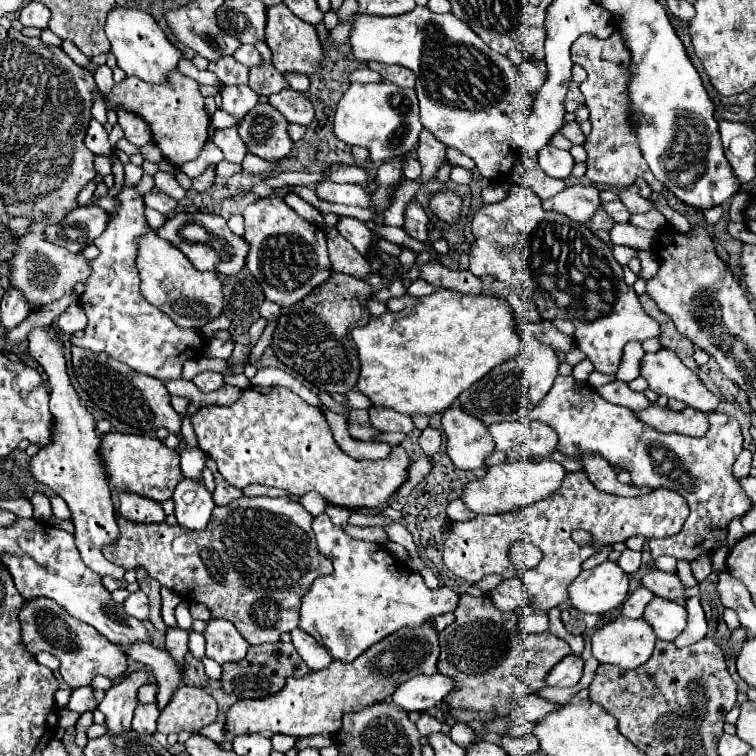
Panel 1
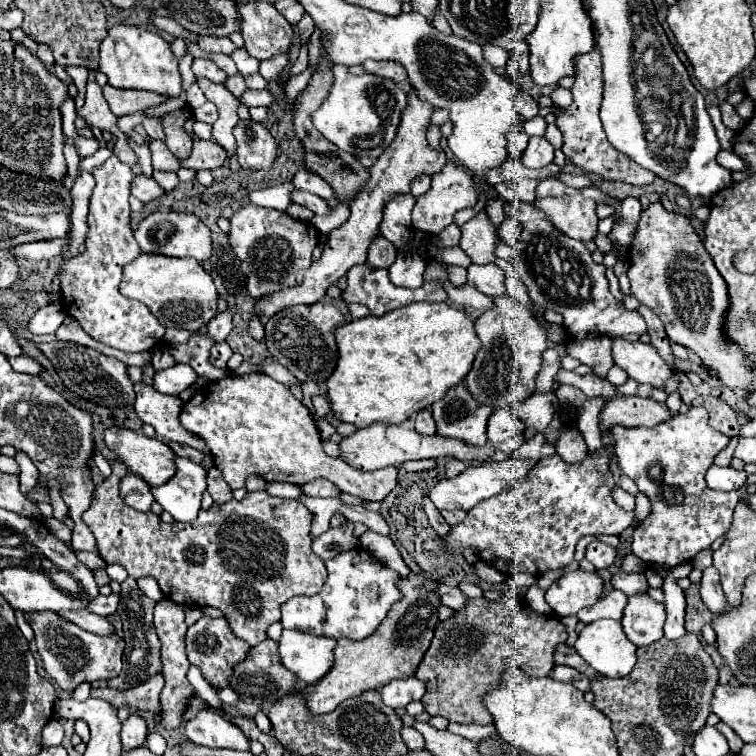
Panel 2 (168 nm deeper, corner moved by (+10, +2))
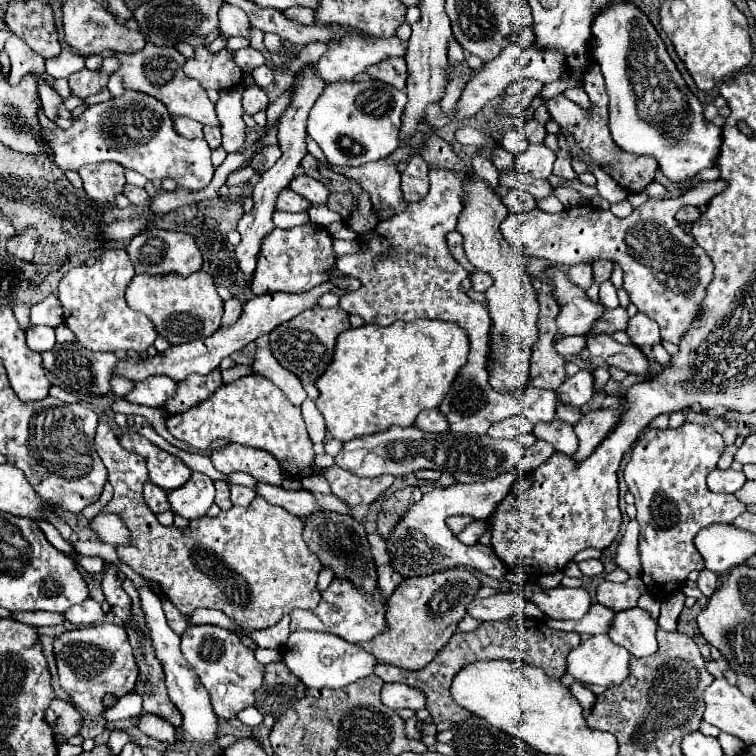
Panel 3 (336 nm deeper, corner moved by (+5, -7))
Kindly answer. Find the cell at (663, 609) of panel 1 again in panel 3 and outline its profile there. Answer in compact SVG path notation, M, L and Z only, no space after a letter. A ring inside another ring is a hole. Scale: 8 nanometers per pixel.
M639 607L615 613L607 635L613 643L625 647L633 657L649 657L657 649L657 623Z

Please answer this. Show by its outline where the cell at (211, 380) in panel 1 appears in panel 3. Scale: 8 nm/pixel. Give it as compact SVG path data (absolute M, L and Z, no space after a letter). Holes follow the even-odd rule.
M149 377L145 381L133 383L133 389L123 397L129 403L139 405L151 405L151 407L163 407L165 401L175 393L177 383L169 377Z

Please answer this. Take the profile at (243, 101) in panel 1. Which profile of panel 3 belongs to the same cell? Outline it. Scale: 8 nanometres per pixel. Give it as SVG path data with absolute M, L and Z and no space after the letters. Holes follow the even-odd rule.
M205 127L203 129L203 133L205 133L205 141L207 141L207 145L211 147L211 149L217 149L219 145L221 145L221 129L219 127Z

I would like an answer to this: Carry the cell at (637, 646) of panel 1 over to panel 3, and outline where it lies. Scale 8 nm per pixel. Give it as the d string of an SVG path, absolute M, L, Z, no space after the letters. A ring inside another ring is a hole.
M607 635L581 641L567 655L567 673L583 685L619 685L629 673L627 649L615 645Z

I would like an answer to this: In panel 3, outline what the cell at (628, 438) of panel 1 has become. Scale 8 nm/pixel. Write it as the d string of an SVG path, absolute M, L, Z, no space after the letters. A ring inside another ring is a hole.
M685 421L677 429L649 429L635 443L631 461L625 467L625 483L635 497L641 549L641 581L659 599L677 591L691 571L705 569L703 557L693 545L699 529L713 523L731 523L745 505L735 495L711 493L705 485L707 475L717 467L725 449L723 437L709 425Z

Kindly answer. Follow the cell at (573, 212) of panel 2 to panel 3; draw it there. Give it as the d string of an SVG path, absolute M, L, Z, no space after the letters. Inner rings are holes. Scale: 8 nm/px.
M718 179L711 183L695 183L681 197L649 199L625 219L615 217L593 205L565 207L561 213L545 213L539 209L527 213L509 213L501 225L501 233L517 249L521 257L535 255L549 259L553 265L595 263L599 259L613 259L623 269L623 289L631 303L653 319L661 329L661 339L679 345L689 323L699 315L699 301L711 283L713 265L707 253L695 239L681 229L675 213L683 205L706 205L711 197L721 193L727 183Z

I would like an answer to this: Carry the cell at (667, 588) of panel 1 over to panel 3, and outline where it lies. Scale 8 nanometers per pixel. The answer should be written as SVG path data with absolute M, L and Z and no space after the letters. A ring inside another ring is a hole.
M639 577L627 579L625 583L611 583L611 581L603 581L597 587L597 603L613 609L613 611L623 611L623 609L631 609L637 605L637 599L641 593L645 593L647 589L643 589L643 581L639 581Z

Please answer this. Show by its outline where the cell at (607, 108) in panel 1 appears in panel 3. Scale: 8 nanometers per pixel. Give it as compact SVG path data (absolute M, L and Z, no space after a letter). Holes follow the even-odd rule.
M593 63L587 73L585 73L585 81L583 81L583 89L589 95L589 99L593 101L593 109L591 113L587 113L585 109L581 109L579 105L571 105L571 101L567 97L553 97L547 101L547 109L553 117L553 121L557 121L561 127L569 129L575 135L575 141L579 143L579 147L607 173L611 175L621 187L625 187L627 191L643 191L653 179L655 179L655 169L657 169L657 161L651 155L635 155L635 153L625 153L623 149L619 149L615 145L615 141L611 139L609 133L609 97L605 93L605 83L603 83L603 73L599 69L597 63Z

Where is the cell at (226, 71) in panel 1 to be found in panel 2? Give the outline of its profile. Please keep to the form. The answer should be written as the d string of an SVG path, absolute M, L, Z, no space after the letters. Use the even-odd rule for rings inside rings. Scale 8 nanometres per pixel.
M194 58L194 62L192 62L192 72L196 74L196 76L204 76L204 78L208 78L208 80L212 80L212 82L218 82L218 84L224 84L226 82L226 72L222 70L222 68L218 68L218 64L214 64L212 60L208 60L208 58Z

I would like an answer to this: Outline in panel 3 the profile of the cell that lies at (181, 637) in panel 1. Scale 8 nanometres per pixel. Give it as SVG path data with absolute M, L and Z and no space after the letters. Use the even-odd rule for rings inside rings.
M143 713L143 715L139 717L139 721L137 721L137 727L139 727L145 735L149 735L149 737L153 737L153 739L157 739L157 741L163 741L163 743L173 745L173 743L179 741L177 729L175 729L171 723L167 723L167 721L163 721L161 717L157 717L157 715Z

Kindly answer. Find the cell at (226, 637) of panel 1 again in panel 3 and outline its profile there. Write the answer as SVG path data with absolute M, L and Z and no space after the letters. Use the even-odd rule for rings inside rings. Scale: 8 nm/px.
M191 625L183 631L181 639L183 657L191 663L201 683L209 691L211 705L217 717L233 719L241 709L255 703L255 691L263 685L265 667L255 659L253 651L241 639L217 625Z

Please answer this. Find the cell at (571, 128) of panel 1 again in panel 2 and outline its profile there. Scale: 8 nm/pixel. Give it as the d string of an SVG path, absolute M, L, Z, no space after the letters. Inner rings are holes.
M548 124L548 130L546 130L546 140L554 146L554 148L562 148L562 132L558 130L558 126L556 124Z

